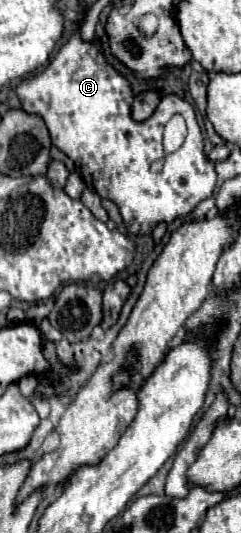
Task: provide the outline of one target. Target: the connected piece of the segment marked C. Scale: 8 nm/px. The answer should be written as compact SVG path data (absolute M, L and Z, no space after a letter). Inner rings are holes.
M74 30L70 40L60 46L54 60L40 74L24 78L16 86L16 96L20 98L22 108L26 112L40 114L44 118L52 136L52 144L64 154L68 154L70 160L74 160L76 170L80 172L86 184L90 184L102 198L108 198L118 206L126 230L134 236L152 234L158 222L172 222L178 216L190 214L202 200L210 198L214 192L216 172L214 164L204 154L202 132L196 122L192 104L176 94L168 94L166 102L160 102L156 112L148 120L136 122L130 116L130 106L134 100L130 80L126 80L124 74L120 74L106 62L100 42L84 42L78 30ZM174 114L184 116L188 136L176 152L166 154L162 146L162 130Z

